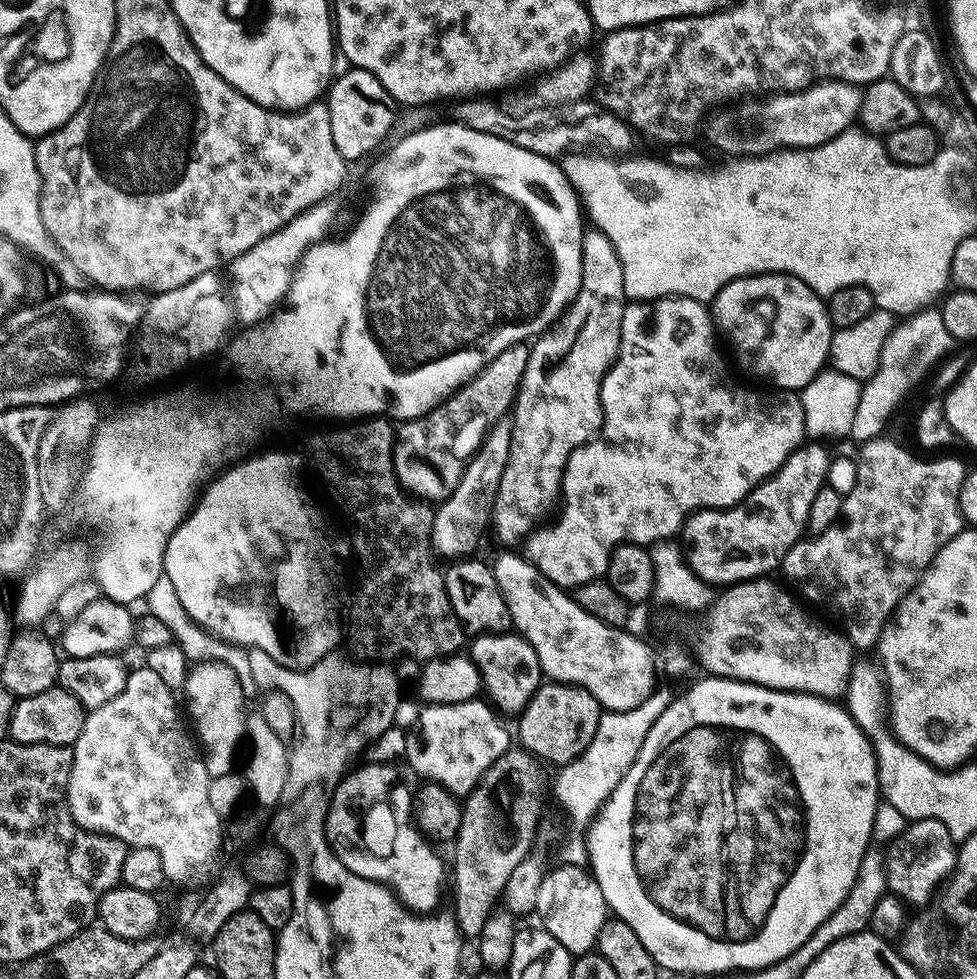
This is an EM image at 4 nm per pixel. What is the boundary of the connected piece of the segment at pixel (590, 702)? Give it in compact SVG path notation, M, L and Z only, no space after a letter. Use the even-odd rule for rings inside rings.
M541 683L534 698L519 715L519 743L524 751L543 758L549 765L563 766L578 758L590 746L591 739L598 730L601 713L600 703L585 688L580 688L577 684Z

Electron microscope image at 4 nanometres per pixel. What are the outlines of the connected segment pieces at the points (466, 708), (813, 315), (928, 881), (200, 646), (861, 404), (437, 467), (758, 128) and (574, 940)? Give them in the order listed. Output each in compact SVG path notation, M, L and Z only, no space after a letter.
M484 698L453 704L430 704L421 709L420 745L407 753L406 761L421 776L421 781L440 784L456 797L463 798L475 790L486 770L490 770L500 755L508 751L510 741L504 729L505 721Z
M761 272L759 276L740 276L734 282L722 286L718 294L710 302L712 322L716 326L716 331L721 337L728 339L728 344L732 347L732 352L736 355L736 360L752 376L757 376L760 380L769 380L771 387L776 390L802 390L808 385L819 372L824 371L829 363L828 351L832 345L833 327L828 317L828 310L825 301L806 282L802 282L797 276L787 276L785 272Z
M913 820L895 840L887 845L884 855L884 870L887 891L900 897L909 906L923 906L932 899L934 893L956 870L957 841L950 838L950 830L937 820Z
M162 572L157 582L148 591L145 597L145 603L148 604L147 611L149 615L161 619L171 632L172 639L180 645L180 649L186 654L190 662L202 660L222 661L224 665L230 666L237 675L239 685L242 686L242 692L246 698L252 698L252 695L258 691L258 685L254 674L251 673L250 660L247 651L241 646L228 643L214 635L209 634L196 620L190 618L185 601L178 598L175 579L166 572Z
M924 309L912 317L907 317L893 328L890 338L883 344L878 370L861 385L857 413L851 426L851 439L856 440L855 443L877 439L904 398L956 342L949 321L947 324L937 310L939 309Z
M527 343L512 344L434 410L416 420L403 421L395 429L392 461L396 478L405 493L424 502L439 502L458 486L464 467L479 450L488 429L497 420L507 417L515 405L516 390L522 382L529 351Z
M822 80L800 92L777 92L763 98L748 98L717 111L707 121L708 140L728 158L764 156L781 148L822 146L857 123L863 101L863 91L857 85L841 80Z
M562 864L562 867L551 872L547 871L543 878L542 886L538 890L536 914L540 916L541 927L552 934L558 942L565 946L573 956L591 951L595 945L601 926L608 919L608 907L602 896L601 887L597 880L583 865Z

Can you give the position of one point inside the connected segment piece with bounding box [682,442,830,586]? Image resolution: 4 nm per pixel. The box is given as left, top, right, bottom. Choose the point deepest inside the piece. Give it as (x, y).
(726, 546)

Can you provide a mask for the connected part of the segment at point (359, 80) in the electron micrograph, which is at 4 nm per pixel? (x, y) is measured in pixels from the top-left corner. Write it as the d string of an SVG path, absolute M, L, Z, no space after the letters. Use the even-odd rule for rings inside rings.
M349 67L331 81L326 92L326 103L330 110L330 131L334 134L334 146L338 146L338 154L349 162L368 156L388 135L396 124L398 105L392 96L370 74L361 68Z

